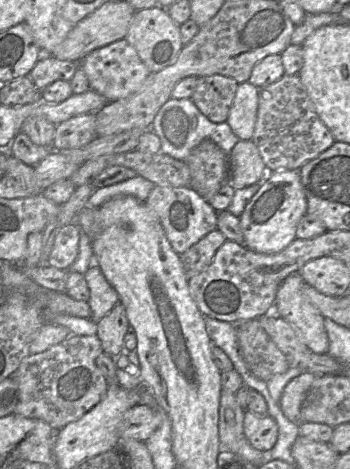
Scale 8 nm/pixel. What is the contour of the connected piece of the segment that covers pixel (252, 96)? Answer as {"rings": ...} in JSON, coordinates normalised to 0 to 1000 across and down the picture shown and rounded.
{"rings":[[[706,175],[683,177],[646,256],[686,299],[720,299],[737,239],[740,188]]]}

